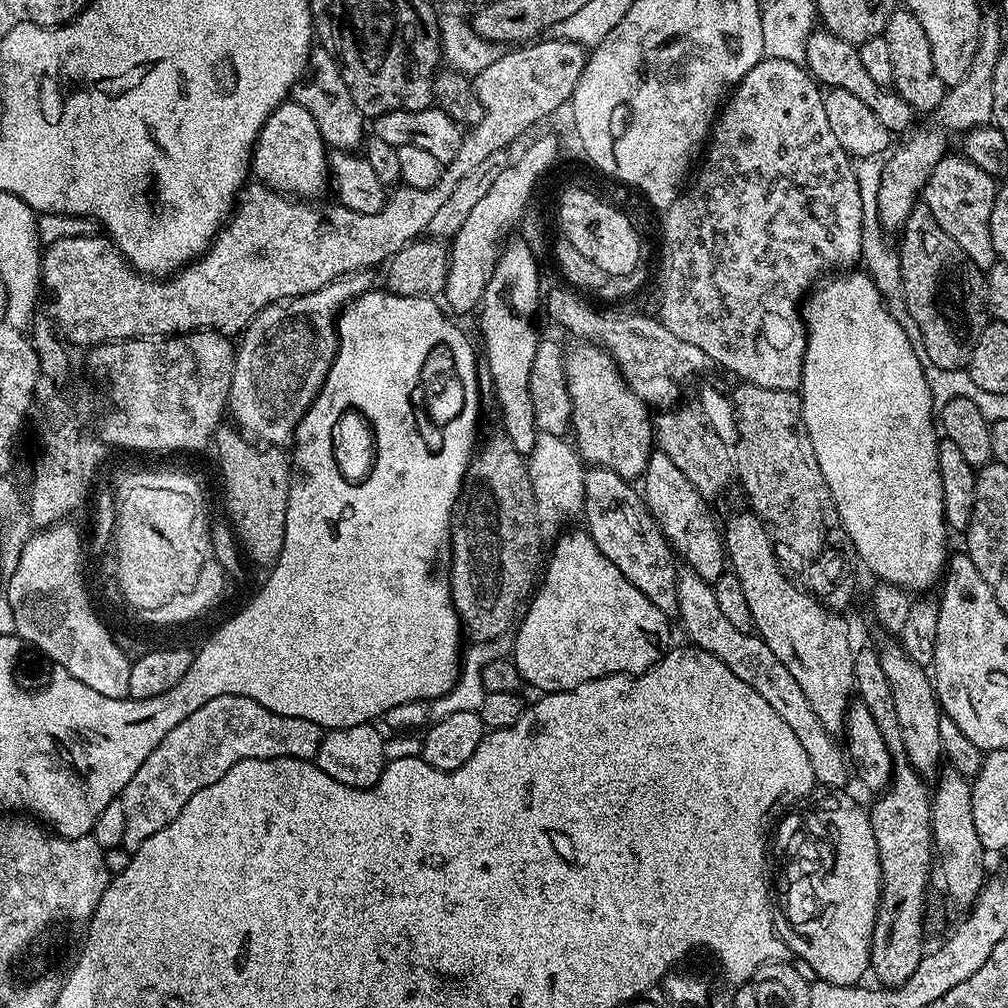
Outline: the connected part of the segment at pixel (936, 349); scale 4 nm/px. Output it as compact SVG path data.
M922 202L912 209L898 236L906 306L918 322L930 361L942 366L942 370L967 369L978 334L990 323L985 273L974 266L962 246L934 222L934 214L930 214Z

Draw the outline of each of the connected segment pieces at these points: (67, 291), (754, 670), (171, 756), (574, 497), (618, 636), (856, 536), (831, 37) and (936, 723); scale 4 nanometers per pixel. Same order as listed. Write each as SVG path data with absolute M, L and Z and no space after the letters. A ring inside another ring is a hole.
M540 38L501 51L496 62L474 76L474 95L481 113L469 127L473 128L463 133L458 154L454 154L450 163L443 165L438 182L430 186L430 190L397 187L378 214L358 214L339 202L326 205L323 212L312 205L315 203L276 192L259 182L248 182L236 193L232 215L216 233L207 252L167 278L141 275L104 234L74 235L47 245L41 258L42 288L52 299L50 316L59 335L69 345L77 344L83 350L91 350L97 344L115 344L118 340L178 336L185 332L199 332L202 328L211 328L223 336L236 338L261 310L278 300L310 294L350 272L372 270L375 264L383 265L398 250L405 248L409 240L427 233L434 213L446 203L450 194L454 194L458 182L462 182L462 178L470 174L478 162L490 158L490 154L505 151L509 147L507 144L514 143L527 128L534 127L539 120L546 119L551 112L558 111L563 104L565 107L571 101L574 86L578 86L578 78L582 78L586 49L569 40L548 39Z
M686 567L679 569L676 577L678 582L678 621L684 627L684 632L689 636L691 643L695 647L706 650L714 654L728 669L746 686L750 686L794 730L802 750L806 750L806 758L810 758L810 770L814 770L814 778L817 785L824 790L840 790L850 776L850 764L846 759L846 752L838 743L837 737L822 726L818 714L814 714L814 709L810 707L810 702L806 702L806 694L802 694L798 681L778 662L778 657L774 655L774 650L766 646L766 642L759 634L752 632L743 632L737 630L730 621L722 615L722 610L718 610L718 598L714 598L712 584L707 580L698 578L694 570ZM836 740L837 744L836 745ZM840 747L840 748L839 748ZM824 787L824 788L823 788Z
M234 694L210 698L210 702L198 706L194 714L182 718L182 722L162 738L146 762L138 766L134 778L126 782L118 797L126 816L123 848L136 852L146 838L174 822L174 818L182 814L182 806L186 806L198 790L218 782L218 778L238 762L287 756L315 761L324 733L325 729L314 722L306 722L306 718L274 714L274 710L266 710L266 706L254 702L254 698Z
M540 434L537 435L534 450L526 458L526 463L543 531L559 533L567 525L564 524L567 520L575 516L577 519L583 513L585 461L580 459L579 452L565 437Z
M561 531L555 537L557 540L552 548L552 557L549 560L547 557L542 579L519 617L515 629L516 641L510 644L510 659L521 681L527 687L529 684L537 688L540 694L571 692L603 676L647 672L661 660L673 643L669 617L664 616L662 610L658 610L658 606L654 606L654 602L650 602L650 598L638 590L638 586L630 583L626 574L622 574L622 570L618 570L618 566L614 566L614 562L610 562L602 550L598 550L587 531L568 531Z
M852 270L847 274L837 275L832 278L837 278L837 280L829 279L824 282L829 282L829 284L821 283L811 293L807 303L803 305L802 315L808 334L808 345L804 355L802 382L798 389L800 409L804 412L804 421L806 422L806 430L810 434L810 442L814 442L814 454L818 457L818 466L822 466L822 478L826 478L826 482L830 486L830 494L836 503L840 521L850 538L850 542L856 547L859 563L863 567L865 564L876 575L875 579L877 581L885 584L897 584L898 587L912 594L924 594L929 591L927 588L934 587L933 589L935 589L937 587L938 581L946 571L944 543L947 542L948 536L950 537L949 526L944 520L942 474L938 474L938 450L940 446L938 443L938 428L934 423L934 401L930 386L926 382L926 376L923 374L922 365L918 362L917 355L914 354L914 350L911 348L910 338L906 336L906 331L891 317L885 308L884 299L881 292L876 288L874 280L866 271L856 271Z
M814 30L810 33L809 40L806 42L803 63L812 73L813 80L823 85L825 89L847 90L850 94L862 98L862 102L866 102L866 106L870 106L870 110L874 110L878 122L882 122L882 126L886 126L888 133L896 134L896 132L900 132L899 134L904 134L913 127L914 113L912 107L891 87L882 86L878 82L874 82L874 78L870 78L866 66L862 66L862 58L857 45L838 38L838 34L833 32Z
M899 643L879 645L878 651L882 670L886 673L886 682L890 682L890 694L894 694L894 710L898 713L898 726L902 733L902 746L906 750L906 758L925 781L935 781L941 771L945 755L940 729L942 709L940 701L936 699L933 677L927 667L912 661Z

